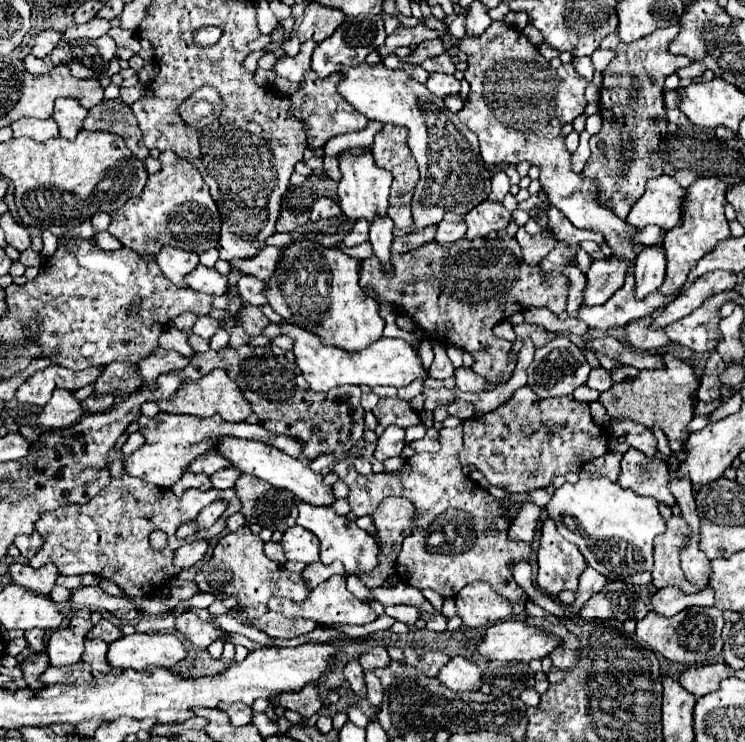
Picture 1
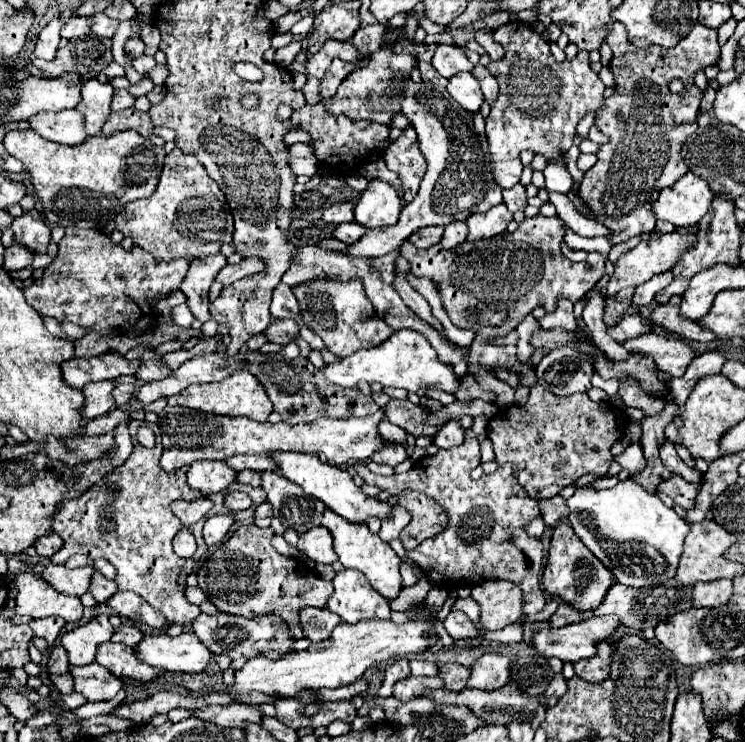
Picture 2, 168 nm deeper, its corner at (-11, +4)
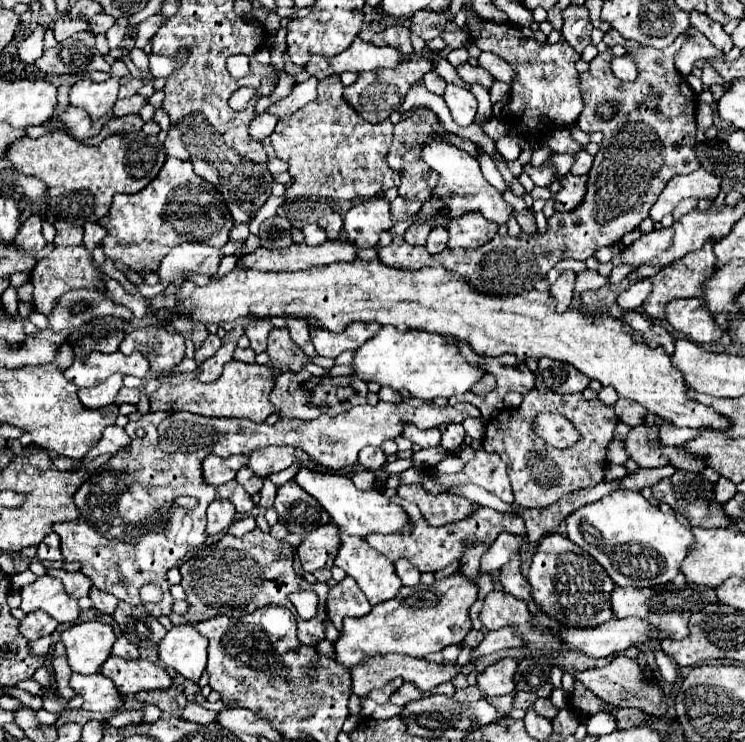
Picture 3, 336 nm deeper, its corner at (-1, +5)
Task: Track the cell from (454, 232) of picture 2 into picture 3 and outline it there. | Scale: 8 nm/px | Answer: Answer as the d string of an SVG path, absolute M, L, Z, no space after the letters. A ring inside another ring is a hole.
M435 226L427 238L427 250L429 254L439 254L447 248L449 242L449 232L445 226Z

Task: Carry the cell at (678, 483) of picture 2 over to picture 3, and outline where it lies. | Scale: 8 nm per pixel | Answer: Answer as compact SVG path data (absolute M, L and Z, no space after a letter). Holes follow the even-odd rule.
M677 470L671 478L653 486L653 496L683 514L691 526L729 526L729 520L725 520L723 514L709 512L709 506L713 504L713 484L705 482L697 472Z

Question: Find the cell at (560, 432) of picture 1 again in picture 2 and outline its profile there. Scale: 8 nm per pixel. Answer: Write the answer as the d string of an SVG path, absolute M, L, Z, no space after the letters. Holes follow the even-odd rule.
M537 383L525 407L501 409L487 425L497 463L513 463L519 485L533 499L551 499L583 475L605 477L613 461L611 447L623 437L627 417L611 403L595 403L587 393L557 397ZM623 415L623 427L621 427Z

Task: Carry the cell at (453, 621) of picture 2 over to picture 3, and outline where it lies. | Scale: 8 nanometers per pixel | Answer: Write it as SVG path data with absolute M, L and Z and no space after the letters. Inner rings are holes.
M469 630L467 632L467 636L461 640L461 644L459 644L459 648L463 650L463 648L469 648L469 650L473 650L473 648L477 648L479 644L481 644L481 640L483 640L485 636L481 634L481 632L477 632L477 630Z

